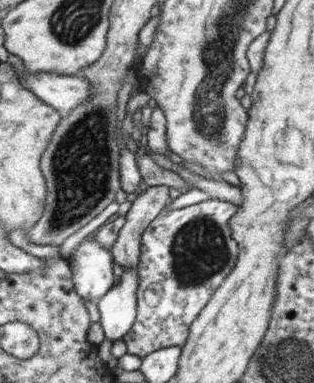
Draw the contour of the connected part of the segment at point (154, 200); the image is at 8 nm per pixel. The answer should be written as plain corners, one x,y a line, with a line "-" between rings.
169,186
144,187
135,194
132,208
119,232
111,254
121,267
138,267
141,261
141,237
144,229
165,209
170,199

